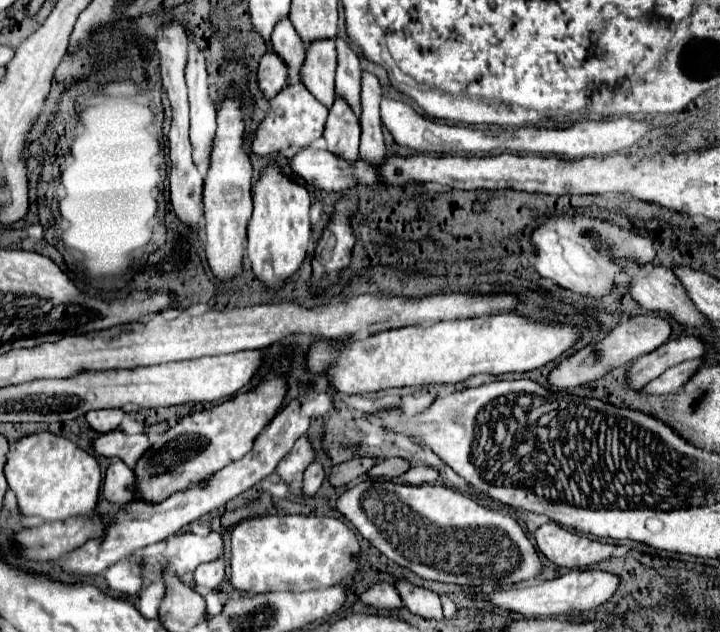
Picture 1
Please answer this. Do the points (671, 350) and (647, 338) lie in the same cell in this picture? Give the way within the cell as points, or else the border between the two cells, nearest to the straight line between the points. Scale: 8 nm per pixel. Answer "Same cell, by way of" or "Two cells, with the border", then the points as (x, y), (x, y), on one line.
Two cells, with the border (627, 366), (644, 355), (655, 351), (658, 347), (664, 345), (666, 341), (670, 340)

